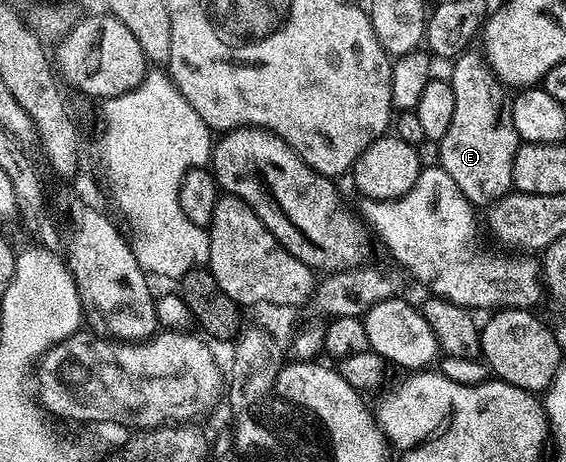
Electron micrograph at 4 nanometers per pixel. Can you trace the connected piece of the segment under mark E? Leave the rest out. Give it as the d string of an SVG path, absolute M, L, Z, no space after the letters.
M465 52L451 63L450 83L454 94L454 114L446 134L439 140L439 166L450 176L450 180L454 180L454 184L458 184L458 188L462 188L462 196L466 196L473 207L487 208L513 189L514 156L522 143L514 128L509 91L493 72L487 57L480 52L472 53Z

